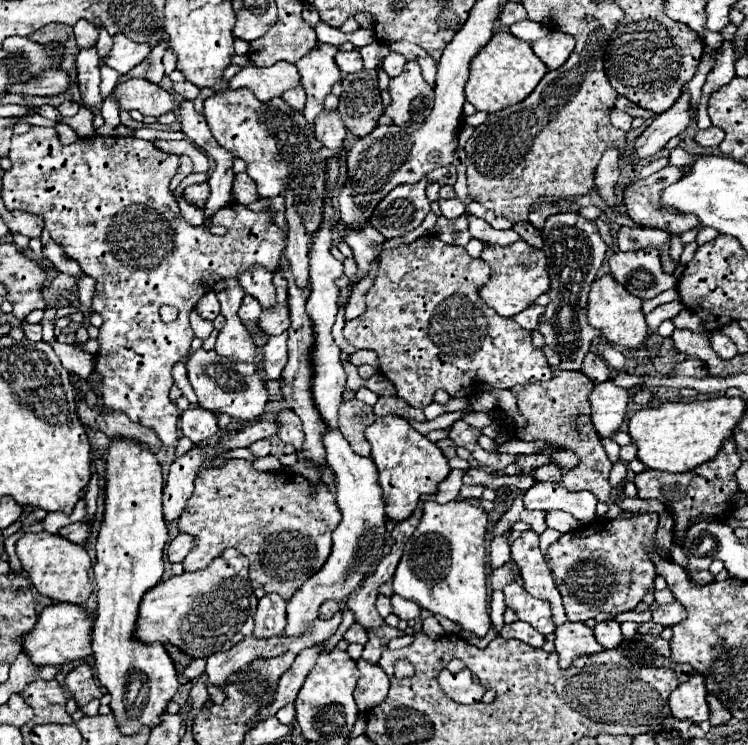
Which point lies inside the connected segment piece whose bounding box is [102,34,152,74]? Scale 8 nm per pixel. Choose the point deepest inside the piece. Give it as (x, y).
(125, 54)

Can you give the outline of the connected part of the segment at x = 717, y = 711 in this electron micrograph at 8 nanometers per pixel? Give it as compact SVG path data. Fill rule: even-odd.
M708 694L708 706L710 706L710 722L714 726L726 724L732 718L732 714L726 710L726 706L714 694Z

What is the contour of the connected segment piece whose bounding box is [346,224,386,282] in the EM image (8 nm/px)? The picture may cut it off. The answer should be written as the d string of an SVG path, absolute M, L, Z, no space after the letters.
M364 224L360 228L352 228L346 232L346 244L354 250L354 260L358 264L358 272L350 282L358 282L366 276L370 262L376 258L376 254L382 250L384 236L376 232L370 224Z

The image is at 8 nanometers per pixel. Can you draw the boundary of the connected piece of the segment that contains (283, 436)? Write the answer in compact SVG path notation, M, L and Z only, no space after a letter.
M282 408L276 416L276 420L284 420L284 428L278 432L278 438L286 444L292 444L296 448L296 456L302 456L300 446L304 442L304 432L302 432L302 422L300 418L290 410L290 408Z

